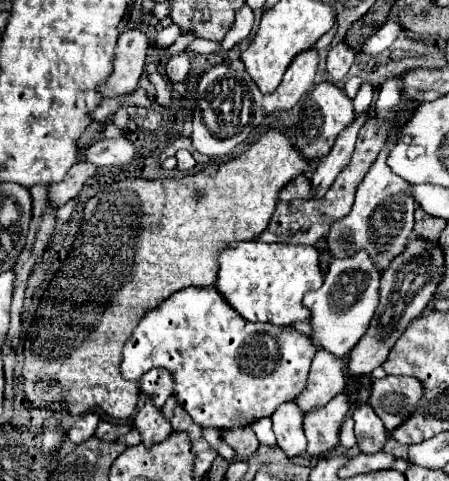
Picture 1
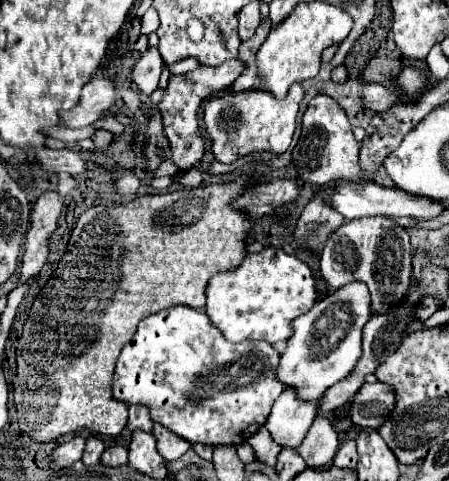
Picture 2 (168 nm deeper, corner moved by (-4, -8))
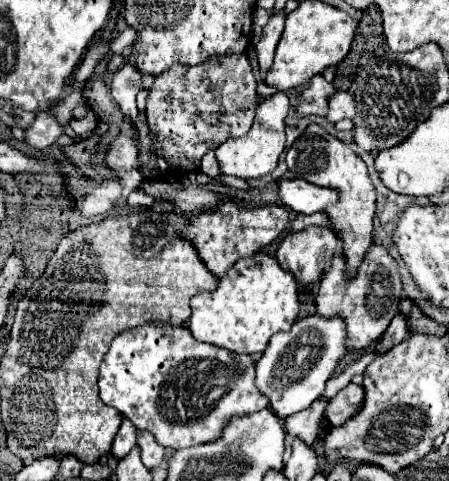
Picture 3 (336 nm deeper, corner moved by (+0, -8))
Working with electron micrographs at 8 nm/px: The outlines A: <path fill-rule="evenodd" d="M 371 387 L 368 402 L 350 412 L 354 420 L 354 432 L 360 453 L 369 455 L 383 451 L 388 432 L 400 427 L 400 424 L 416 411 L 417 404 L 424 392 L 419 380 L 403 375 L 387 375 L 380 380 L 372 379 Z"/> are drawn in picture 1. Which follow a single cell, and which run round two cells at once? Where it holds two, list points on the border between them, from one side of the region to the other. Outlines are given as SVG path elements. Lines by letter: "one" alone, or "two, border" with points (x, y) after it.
A: two, border (368, 403), (377, 417), (388, 431)

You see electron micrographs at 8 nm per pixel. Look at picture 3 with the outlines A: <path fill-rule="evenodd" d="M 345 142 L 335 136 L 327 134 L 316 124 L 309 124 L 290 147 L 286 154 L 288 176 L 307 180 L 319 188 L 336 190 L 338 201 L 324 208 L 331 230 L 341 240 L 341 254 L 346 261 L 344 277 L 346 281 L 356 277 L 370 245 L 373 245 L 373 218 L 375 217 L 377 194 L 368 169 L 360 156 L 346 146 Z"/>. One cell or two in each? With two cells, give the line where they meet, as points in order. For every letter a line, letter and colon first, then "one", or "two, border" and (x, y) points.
A: one

